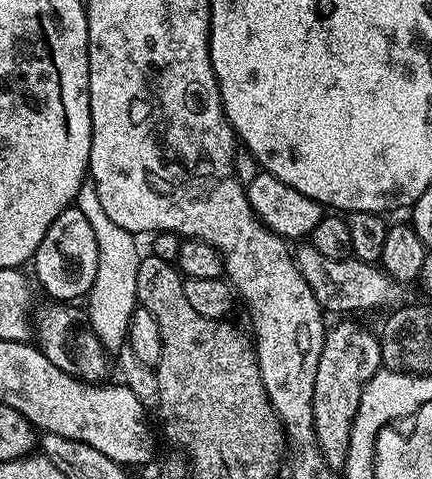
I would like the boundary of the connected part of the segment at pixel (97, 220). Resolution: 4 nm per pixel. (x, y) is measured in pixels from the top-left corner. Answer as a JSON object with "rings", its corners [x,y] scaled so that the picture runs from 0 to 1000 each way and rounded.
{"rings":[[[201,374],[188,386],[174,432],[192,441],[201,466],[211,466],[211,482],[220,482],[220,507],[229,507],[229,557],[220,566],[220,591],[201,614],[206,681],[215,685],[243,731],[271,733],[292,718],[303,658],[322,643],[317,576],[331,528],[329,522],[317,522],[319,497],[250,453],[238,424],[229,424],[229,399],[220,399],[213,376]]]}

